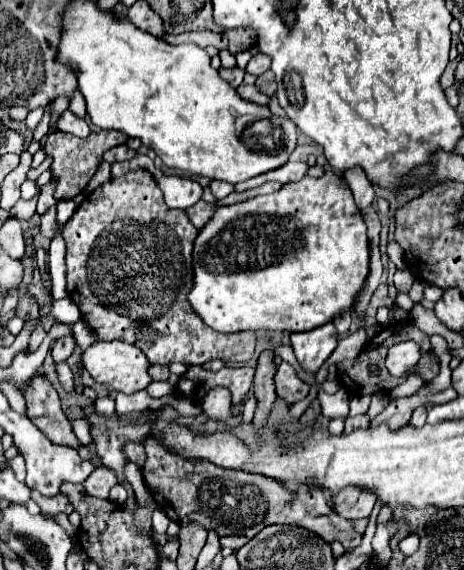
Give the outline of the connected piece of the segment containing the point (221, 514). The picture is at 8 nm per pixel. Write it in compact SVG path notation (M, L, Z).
M148 438L144 442L144 446L146 446L146 456L148 456L146 464L142 468L144 484L148 486L158 508L162 512L166 512L170 520L176 520L180 524L196 520L198 524L202 524L202 528L216 530L218 536L248 536L248 538L252 538L264 526L270 526L270 524L294 524L294 526L302 526L302 528L322 536L326 542L338 540L338 542L342 542L342 546L346 550L352 550L354 546L360 544L362 536L352 530L348 520L342 520L336 512L332 512L328 508L320 490L302 486L302 488L298 488L298 492L290 492L288 486L282 484L280 480L274 480L274 478L268 478L262 474L250 474L244 470L226 470L226 468L220 468L206 460L190 460L190 458L180 456L178 452L168 452L168 448L164 448L156 438Z

